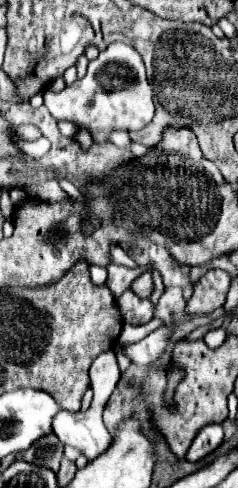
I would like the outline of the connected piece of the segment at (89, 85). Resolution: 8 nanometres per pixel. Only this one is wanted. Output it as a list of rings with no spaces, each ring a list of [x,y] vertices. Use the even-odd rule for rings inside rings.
[[[114,42],[102,50],[100,56],[88,64],[88,72],[82,80],[76,80],[62,92],[46,90],[42,96],[56,120],[70,120],[86,128],[98,144],[108,142],[108,136],[114,130],[136,132],[148,126],[154,118],[152,86],[146,78],[144,60],[130,44],[124,42]]]

